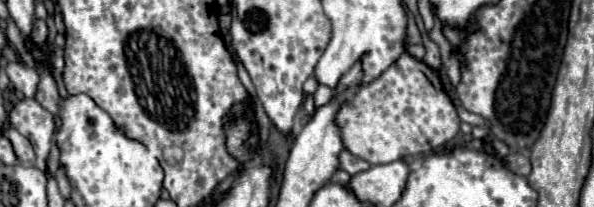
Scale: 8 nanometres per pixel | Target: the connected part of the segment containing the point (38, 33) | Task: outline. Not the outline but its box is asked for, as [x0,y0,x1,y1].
[33,19,49,45]

